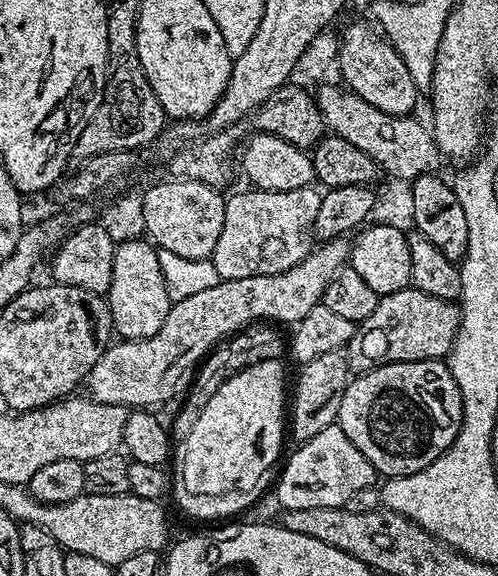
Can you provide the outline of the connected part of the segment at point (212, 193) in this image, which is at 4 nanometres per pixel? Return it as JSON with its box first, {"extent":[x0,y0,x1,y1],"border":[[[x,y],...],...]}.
{"extent":[143,179,224,260],"border":[[[163,179],[143,189],[144,232],[156,248],[170,250],[178,258],[206,260],[218,246],[224,221],[223,195],[215,187],[202,181]]]}

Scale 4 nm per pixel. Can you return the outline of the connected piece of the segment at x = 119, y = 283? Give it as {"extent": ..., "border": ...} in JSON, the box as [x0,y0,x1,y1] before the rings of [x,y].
{"extent":[106,238,174,340],"border":[[[137,238],[117,243],[114,256],[114,274],[112,284],[106,293],[108,315],[112,317],[112,328],[120,340],[145,340],[154,338],[158,330],[162,330],[162,322],[166,322],[166,314],[170,314],[174,301],[166,290],[166,278],[162,278],[162,266],[158,266],[158,256],[153,245],[147,239]]]}

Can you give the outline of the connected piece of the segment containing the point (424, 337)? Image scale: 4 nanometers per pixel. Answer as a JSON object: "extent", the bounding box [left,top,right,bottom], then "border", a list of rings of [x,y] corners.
{"extent":[346,286,460,372],"border":[[[411,286],[380,297],[370,318],[359,321],[354,338],[346,346],[348,371],[369,372],[383,364],[407,360],[436,360],[452,351],[452,339],[460,325],[460,308]]]}

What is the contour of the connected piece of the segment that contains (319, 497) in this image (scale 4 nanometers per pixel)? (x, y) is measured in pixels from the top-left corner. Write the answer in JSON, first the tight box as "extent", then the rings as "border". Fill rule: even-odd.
{"extent":[274,423,377,509],"border":[[[339,423],[326,426],[314,438],[303,441],[292,452],[288,461],[283,461],[280,481],[276,484],[274,500],[281,509],[289,508],[343,508],[346,498],[358,490],[366,490],[377,483],[376,467],[346,438]]]}

